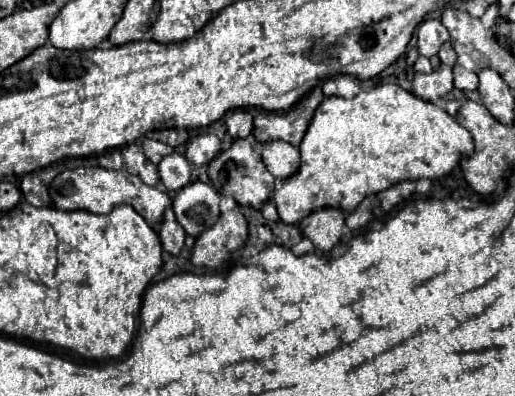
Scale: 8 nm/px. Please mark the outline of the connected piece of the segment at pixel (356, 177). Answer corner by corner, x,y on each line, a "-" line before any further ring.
378,84
371,88
362,88
356,96
344,98
324,96
320,106
310,118
310,124
300,140
300,168
284,178
272,202
284,222
296,222
308,216
310,212
320,210
322,206
338,208
350,212
358,202
368,196
388,188
394,182
414,180
414,178
440,178
454,170
454,166
472,152
472,138
466,128
462,128
452,116
432,102
424,102
414,94
404,92
396,84

